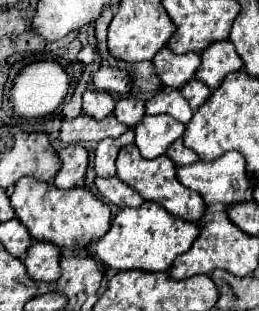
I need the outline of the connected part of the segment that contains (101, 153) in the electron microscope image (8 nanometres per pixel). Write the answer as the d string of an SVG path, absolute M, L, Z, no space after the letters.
M121 135L119 139L103 139L95 151L95 173L99 177L115 177L115 159L123 145L133 143L131 135Z

